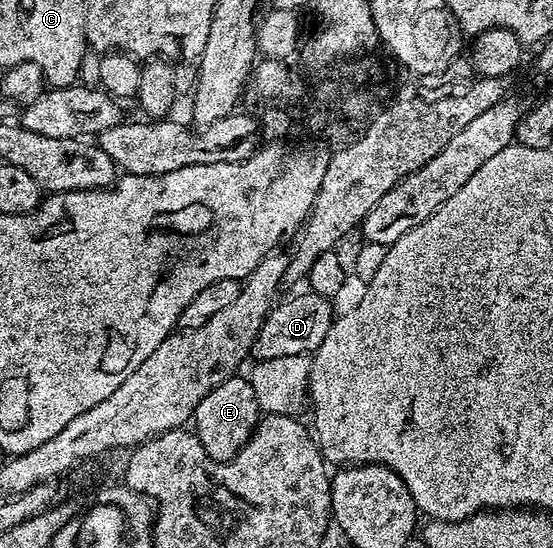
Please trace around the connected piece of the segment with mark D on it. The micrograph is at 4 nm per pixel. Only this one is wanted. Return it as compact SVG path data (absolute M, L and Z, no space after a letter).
M311 290L298 294L282 303L275 303L255 338L251 350L251 357L255 361L281 359L282 356L311 355L321 346L326 333L335 321L331 299L318 296Z

